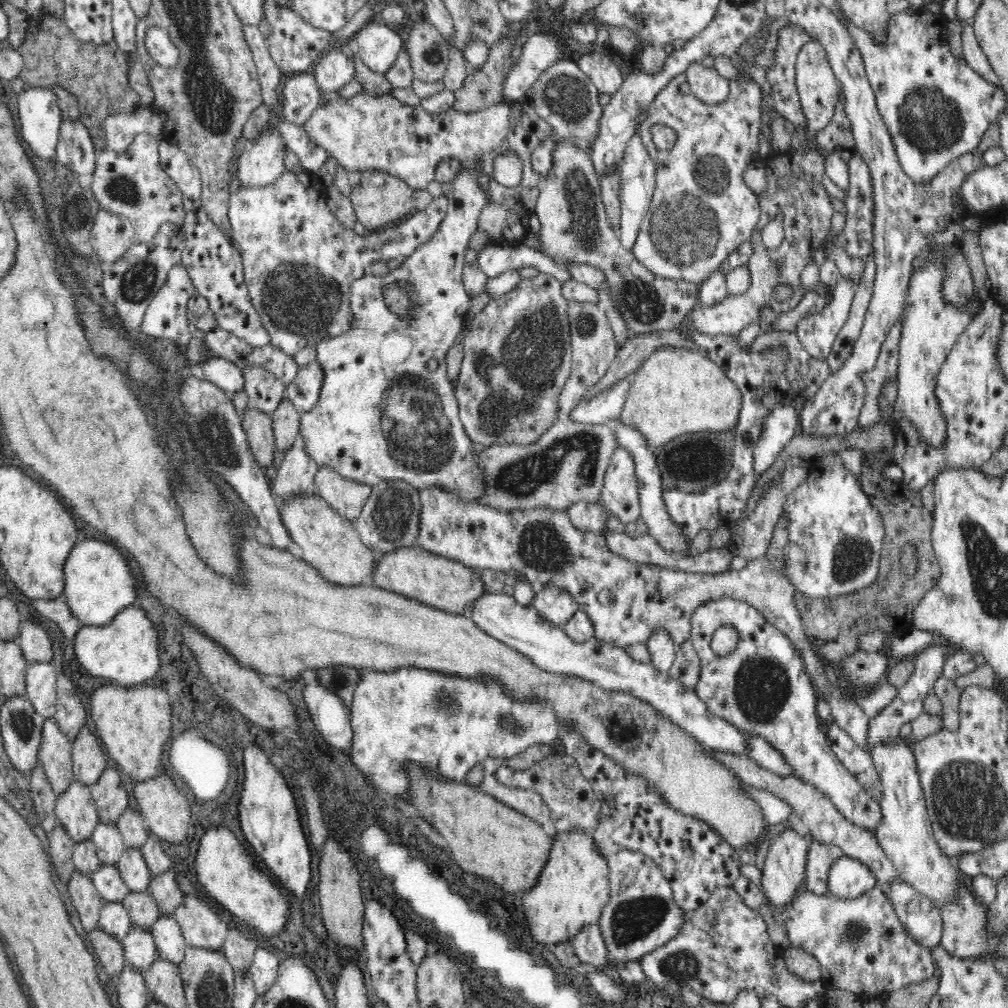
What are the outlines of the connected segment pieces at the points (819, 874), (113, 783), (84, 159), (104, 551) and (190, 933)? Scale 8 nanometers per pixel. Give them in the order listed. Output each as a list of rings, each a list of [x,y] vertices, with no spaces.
[[[817,840],[810,841],[803,889],[817,895],[828,894],[827,878],[829,870],[832,868],[832,864],[842,856],[844,856],[842,849],[835,844]]]
[[[109,762],[103,776],[89,789],[99,821],[115,825],[119,816],[129,807],[128,792],[117,768]]]
[[[82,121],[61,122],[55,154],[57,162],[77,175],[93,174],[96,153],[89,130]]]
[[[101,538],[86,539],[69,550],[68,558],[61,568],[61,596],[64,596],[69,612],[80,624],[106,626],[118,611],[138,602],[136,580],[121,551]]]
[[[185,895],[172,916],[178,921],[189,948],[216,952],[226,942],[228,924],[202,898]]]

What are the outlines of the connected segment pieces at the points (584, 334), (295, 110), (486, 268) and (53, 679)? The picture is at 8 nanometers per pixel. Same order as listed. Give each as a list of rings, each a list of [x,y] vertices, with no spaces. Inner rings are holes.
[[[568,300],[567,315],[571,329],[572,372],[557,399],[556,412],[561,419],[569,418],[583,400],[586,391],[607,374],[618,350],[607,314],[597,304],[581,304]]]
[[[312,71],[286,76],[281,88],[281,116],[292,124],[301,125],[319,106],[320,99]]]
[[[520,245],[519,247],[486,247],[478,253],[478,267],[487,278],[496,278],[504,272],[524,267],[534,267],[542,274],[551,275],[560,283],[572,279],[562,263],[555,263],[544,253]]]
[[[49,662],[27,663],[26,698],[45,720],[56,713],[58,671],[59,667]]]

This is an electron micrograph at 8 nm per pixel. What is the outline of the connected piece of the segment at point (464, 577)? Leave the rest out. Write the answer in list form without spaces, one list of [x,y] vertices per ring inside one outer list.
[[[416,546],[396,549],[379,557],[371,584],[393,590],[396,594],[400,593],[438,610],[464,616],[469,616],[476,600],[489,592],[478,570],[464,566],[462,562],[425,552]]]

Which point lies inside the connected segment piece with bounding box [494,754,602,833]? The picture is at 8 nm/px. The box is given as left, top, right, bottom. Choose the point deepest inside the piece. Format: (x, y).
(572, 803)

